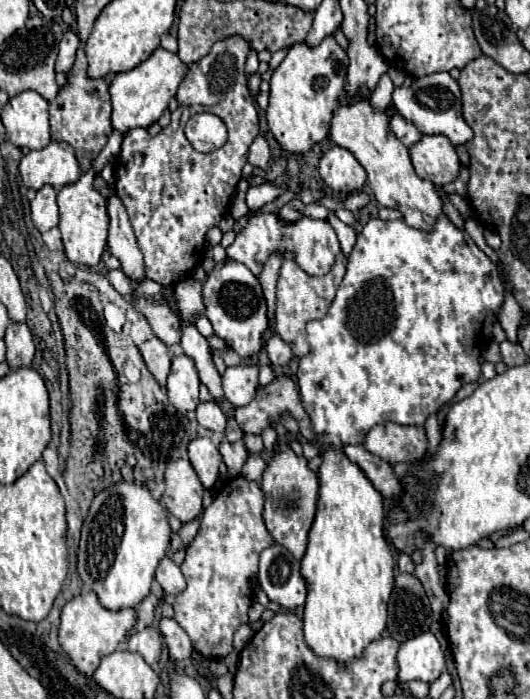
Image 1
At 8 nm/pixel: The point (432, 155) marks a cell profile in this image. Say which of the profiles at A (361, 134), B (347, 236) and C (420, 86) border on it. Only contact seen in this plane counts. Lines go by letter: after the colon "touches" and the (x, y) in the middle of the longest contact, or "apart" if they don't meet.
A: touches (415, 170)
B: apart
C: touches (440, 134)

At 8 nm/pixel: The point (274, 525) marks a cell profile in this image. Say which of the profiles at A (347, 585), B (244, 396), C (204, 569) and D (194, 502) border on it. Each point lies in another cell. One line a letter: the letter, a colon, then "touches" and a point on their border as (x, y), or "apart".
A: touches (314, 515)
B: apart
C: touches (262, 514)
D: apart

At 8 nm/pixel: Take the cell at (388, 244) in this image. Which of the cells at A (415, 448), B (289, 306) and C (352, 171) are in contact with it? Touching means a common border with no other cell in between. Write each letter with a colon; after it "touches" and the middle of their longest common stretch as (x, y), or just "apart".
A: touches (390, 422)
B: touches (325, 314)
C: apart

